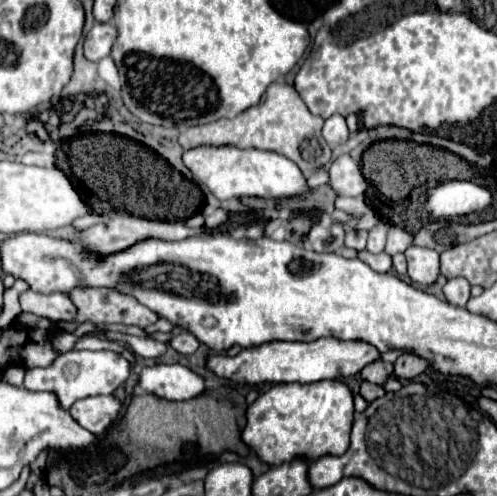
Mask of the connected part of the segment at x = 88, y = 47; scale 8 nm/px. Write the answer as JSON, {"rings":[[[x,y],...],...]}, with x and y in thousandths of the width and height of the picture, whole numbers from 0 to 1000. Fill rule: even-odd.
{"rings":[[[227,44],[191,48],[179,60],[179,69],[171,73],[171,89],[167,89],[171,117],[183,125],[199,125],[203,117],[219,113],[231,77],[235,77],[235,60],[231,60]]]}

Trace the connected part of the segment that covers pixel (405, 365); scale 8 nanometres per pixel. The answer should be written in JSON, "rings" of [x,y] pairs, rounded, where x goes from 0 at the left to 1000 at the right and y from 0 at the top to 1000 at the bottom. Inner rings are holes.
{"rings":[[[807,714],[791,734],[791,754],[803,766],[827,766],[839,754],[847,754],[859,742],[859,726],[835,718],[835,714]]]}

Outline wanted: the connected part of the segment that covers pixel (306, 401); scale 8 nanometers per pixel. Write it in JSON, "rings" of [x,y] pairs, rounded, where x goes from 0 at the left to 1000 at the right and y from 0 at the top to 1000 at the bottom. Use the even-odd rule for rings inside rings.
{"rings":[[[682,766],[553,774],[497,823],[497,859],[485,883],[517,911],[521,927],[541,940],[561,940],[598,923],[634,931],[658,915],[686,919],[702,903],[710,835],[706,786]]]}

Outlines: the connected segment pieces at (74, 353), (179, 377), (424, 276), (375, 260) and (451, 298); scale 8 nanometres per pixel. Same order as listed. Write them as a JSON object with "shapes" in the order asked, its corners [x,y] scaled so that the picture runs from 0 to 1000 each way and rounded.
{"shapes":[[[[143,706],[131,714],[119,714],[119,726],[103,734],[103,742],[66,742],[62,750],[50,750],[46,778],[54,786],[99,786],[119,798],[119,810],[127,823],[143,823],[147,810],[195,798],[195,794],[227,794],[239,774],[247,774],[260,762],[260,730],[219,706]]],[[[312,734],[284,746],[280,778],[332,806],[384,806],[412,790],[412,766],[364,734]]],[[[823,496],[815,504],[823,560],[843,573],[871,573],[883,556],[883,512],[867,500]]],[[[726,504],[722,508],[722,524],[738,528],[755,548],[783,548],[787,544],[787,516],[775,512],[775,508],[763,508],[763,512],[746,512],[738,504]]],[[[907,560],[891,577],[891,593],[895,593],[899,609],[907,609],[915,617],[936,617],[948,597],[948,577],[936,560]]]]}

